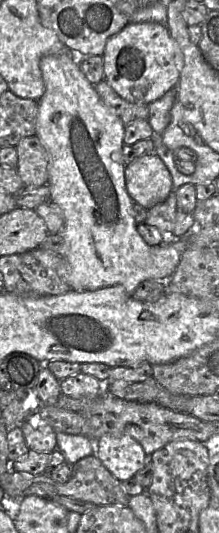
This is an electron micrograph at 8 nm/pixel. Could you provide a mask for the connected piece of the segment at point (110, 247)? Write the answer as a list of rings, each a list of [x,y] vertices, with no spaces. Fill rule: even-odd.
[[[64,51],[59,54],[45,55],[40,59],[40,69],[44,81],[44,94],[37,102],[38,112],[35,126],[35,135],[39,138],[44,146],[48,156],[48,181],[50,188],[50,200],[55,203],[62,211],[64,217],[64,227],[61,234],[66,242],[66,281],[71,290],[74,291],[93,291],[100,288],[114,285],[123,285],[129,295],[133,295],[137,287],[144,281],[150,279],[169,280],[174,274],[180,263],[182,254],[187,249],[187,238],[178,238],[172,242],[163,242],[160,245],[148,245],[137,231],[136,204],[129,196],[125,182],[126,165],[122,160],[122,147],[124,145],[125,125],[121,119],[108,108],[99,98],[94,85],[91,84],[83,75],[77,64],[77,57],[86,56],[78,55],[73,52]]]

